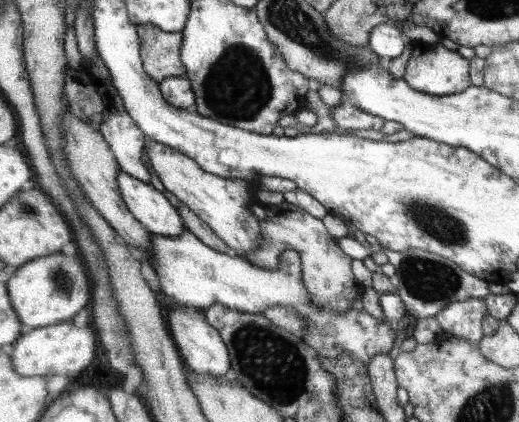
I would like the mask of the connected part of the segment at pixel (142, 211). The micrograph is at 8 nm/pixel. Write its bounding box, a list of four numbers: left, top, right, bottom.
[118,170,186,237]

